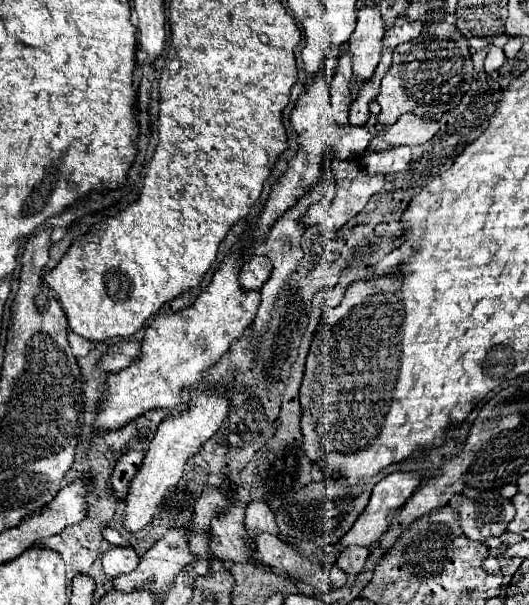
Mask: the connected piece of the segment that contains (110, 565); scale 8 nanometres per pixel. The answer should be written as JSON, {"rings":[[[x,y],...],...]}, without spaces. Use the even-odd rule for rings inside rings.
{"rings":[[[110,547],[102,555],[102,565],[104,565],[104,573],[108,579],[114,579],[114,577],[134,571],[138,561],[140,559],[132,547]]]}

